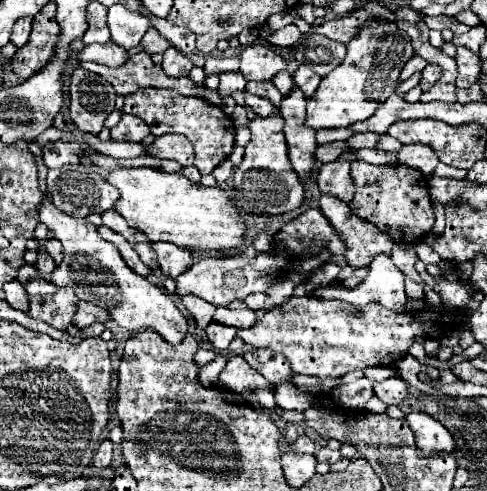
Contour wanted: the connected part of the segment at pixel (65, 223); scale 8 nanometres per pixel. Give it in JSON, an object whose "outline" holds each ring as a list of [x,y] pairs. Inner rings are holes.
{"outline":[[[44,198],[40,206],[40,222],[46,224],[64,246],[64,260],[52,272],[52,280],[56,284],[70,286],[80,300],[88,300],[96,306],[106,308],[112,314],[112,320],[126,330],[136,332],[152,328],[160,336],[164,336],[164,340],[168,340],[170,344],[182,342],[182,338],[188,332],[184,314],[176,308],[176,304],[168,298],[168,294],[164,294],[158,286],[150,284],[144,276],[130,270],[126,262],[120,258],[120,254],[114,264],[112,244],[98,236],[96,226],[88,224],[86,220],[66,216],[52,204],[50,198]]]}

